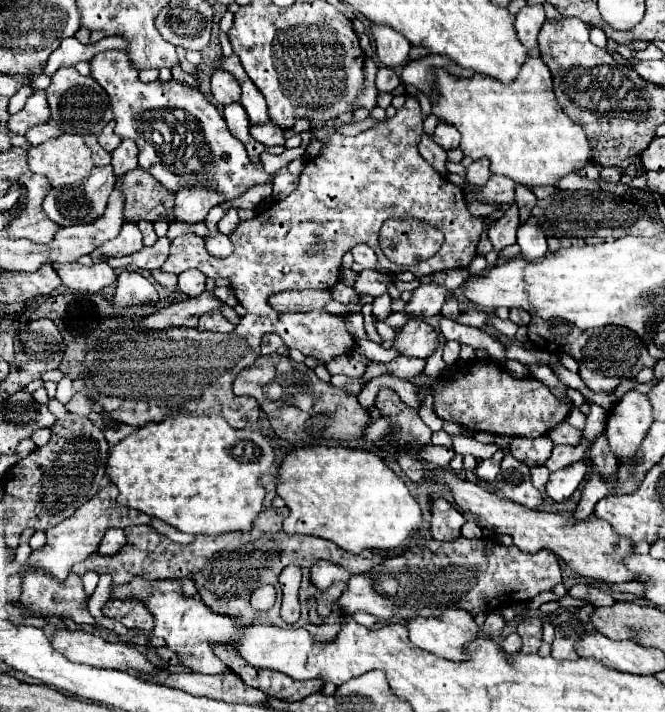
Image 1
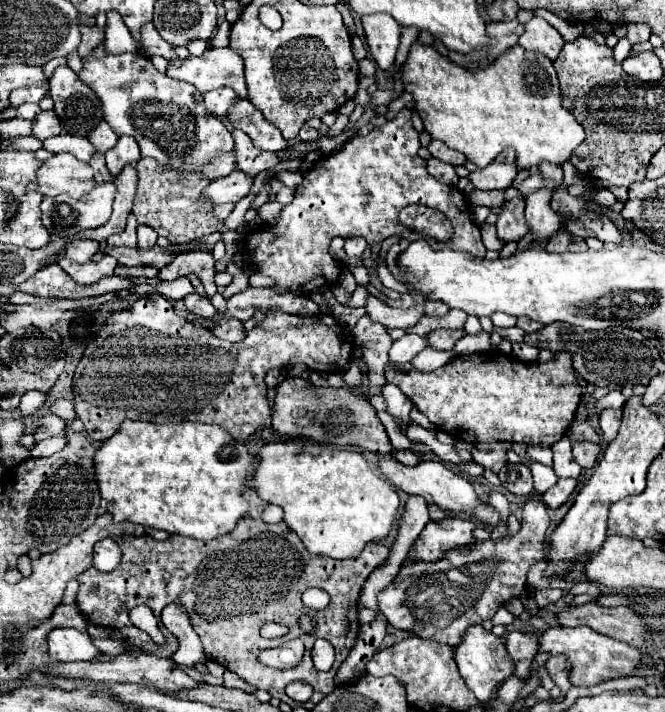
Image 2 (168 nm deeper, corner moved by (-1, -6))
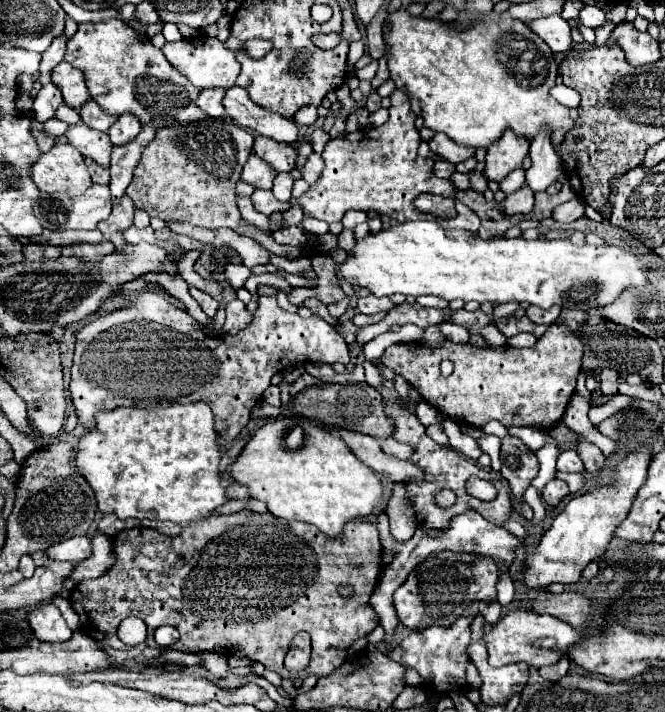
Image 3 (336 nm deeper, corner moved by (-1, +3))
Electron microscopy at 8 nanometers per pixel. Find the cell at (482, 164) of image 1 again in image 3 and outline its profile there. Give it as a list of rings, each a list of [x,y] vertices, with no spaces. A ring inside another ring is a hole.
[[[507,130],[499,138],[499,142],[495,142],[495,146],[487,148],[487,160],[483,170],[485,178],[501,182],[507,174],[521,168],[523,158],[527,154],[529,154],[529,140]]]

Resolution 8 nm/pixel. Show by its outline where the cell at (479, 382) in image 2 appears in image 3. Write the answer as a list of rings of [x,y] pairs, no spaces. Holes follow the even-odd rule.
[[[551,324],[547,332],[537,340],[531,348],[513,348],[513,346],[471,346],[467,344],[455,344],[451,340],[445,340],[439,348],[429,348],[419,342],[411,344],[393,344],[385,350],[381,356],[383,364],[391,368],[395,374],[403,376],[421,396],[425,402],[429,402],[439,414],[445,418],[473,428],[483,428],[487,422],[497,420],[505,428],[511,426],[529,426],[529,428],[551,428],[555,426],[561,416],[565,414],[565,408],[575,394],[577,376],[581,372],[581,356],[583,356],[583,344],[573,336],[573,332],[561,324]],[[449,358],[455,364],[455,370],[451,376],[443,376],[439,372],[441,360]]]

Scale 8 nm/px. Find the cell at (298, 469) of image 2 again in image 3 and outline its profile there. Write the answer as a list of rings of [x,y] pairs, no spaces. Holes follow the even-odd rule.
[[[279,418],[275,422],[265,424],[255,432],[255,436],[245,444],[239,458],[231,464],[231,476],[245,484],[255,500],[261,500],[267,504],[269,512],[273,516],[285,518],[285,520],[301,520],[307,524],[317,526],[325,536],[337,538],[341,536],[347,522],[353,520],[367,520],[373,512],[379,512],[385,496],[385,486],[379,480],[379,476],[365,466],[351,450],[345,446],[345,442],[331,432],[323,430],[321,426],[313,424],[311,420],[303,418]],[[301,428],[301,440],[297,446],[287,446],[287,436]]]

